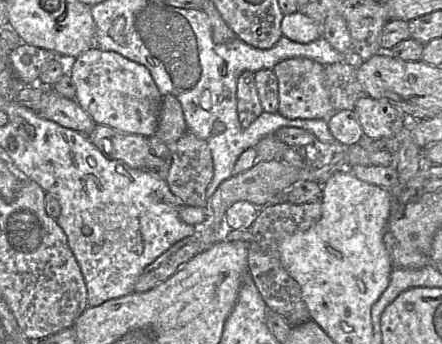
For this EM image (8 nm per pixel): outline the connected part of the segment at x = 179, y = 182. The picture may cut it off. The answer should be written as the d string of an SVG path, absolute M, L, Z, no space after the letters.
M187 130L179 140L169 144L168 148L172 163L166 181L171 192L184 205L206 207L205 192L213 177L212 154L207 142Z

